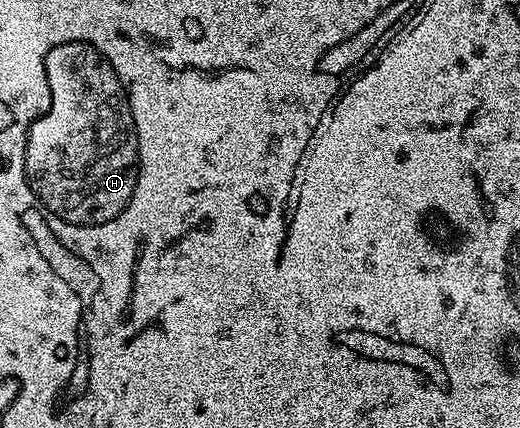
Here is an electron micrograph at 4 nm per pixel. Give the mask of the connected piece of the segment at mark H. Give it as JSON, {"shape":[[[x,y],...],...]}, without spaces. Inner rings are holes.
{"shape":[[[58,40],[58,44],[50,44],[46,56],[42,56],[42,80],[46,80],[46,108],[38,116],[30,116],[26,140],[22,140],[22,180],[26,180],[26,192],[34,196],[34,208],[46,220],[58,220],[58,224],[82,228],[82,232],[110,228],[110,224],[118,224],[130,212],[130,204],[138,196],[138,180],[142,180],[142,132],[138,132],[130,88],[126,88],[118,64],[94,40]],[[54,120],[62,128],[54,128]]]}

